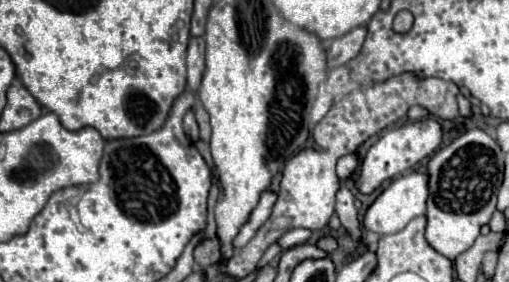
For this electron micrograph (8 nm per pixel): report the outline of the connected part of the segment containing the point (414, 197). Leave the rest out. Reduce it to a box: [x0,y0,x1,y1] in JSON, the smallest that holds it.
[365,172,429,236]

